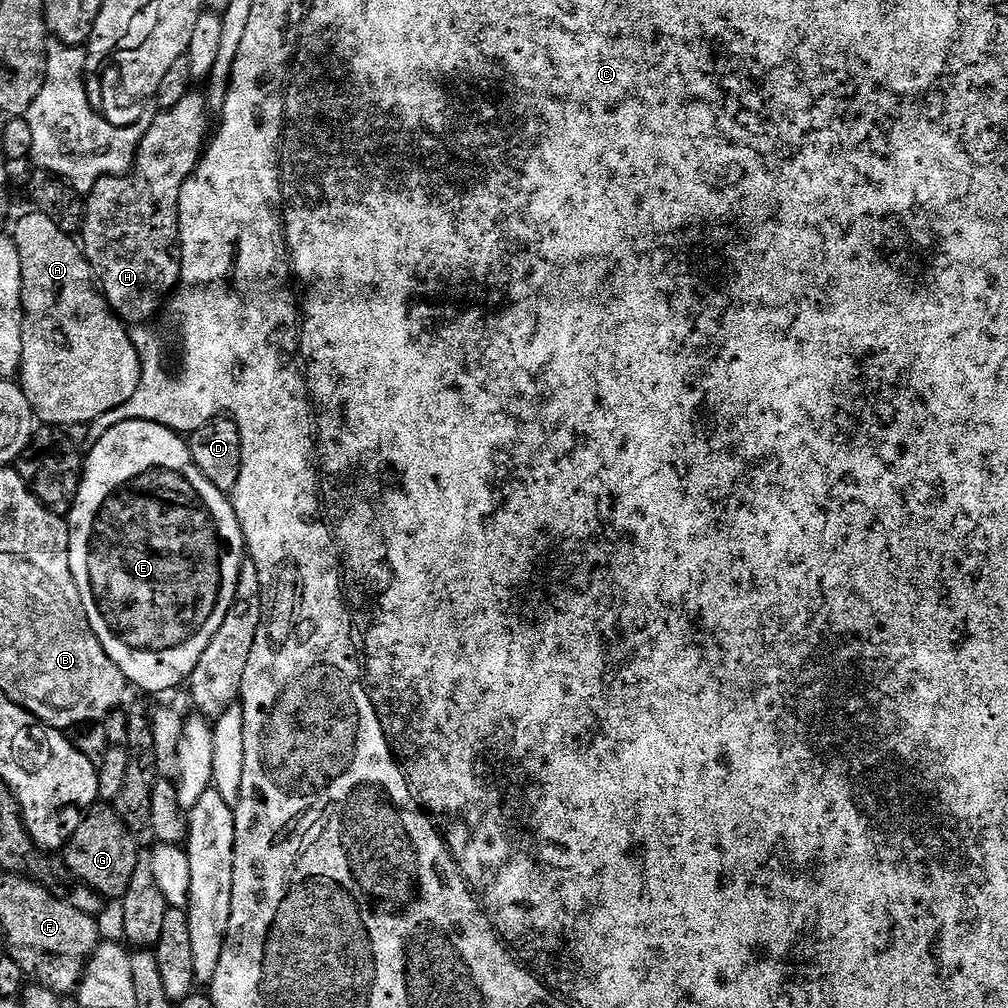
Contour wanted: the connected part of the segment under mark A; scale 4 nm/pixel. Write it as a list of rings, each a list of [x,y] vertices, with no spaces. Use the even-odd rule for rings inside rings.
[[[29,211],[29,216],[24,216],[16,224],[14,239],[18,246],[18,258],[22,258],[22,302],[24,303],[24,329],[22,330],[22,362],[18,373],[18,383],[23,388],[26,398],[30,402],[32,411],[39,423],[44,426],[69,426],[68,424],[82,424],[88,426],[93,421],[99,421],[107,417],[116,407],[122,406],[124,402],[129,402],[134,392],[138,389],[140,380],[140,360],[138,350],[131,342],[128,328],[125,321],[113,312],[112,307],[104,298],[104,293],[100,291],[94,273],[87,260],[84,258],[81,245],[76,244],[71,235],[58,226],[50,218],[46,218],[41,212]]]

